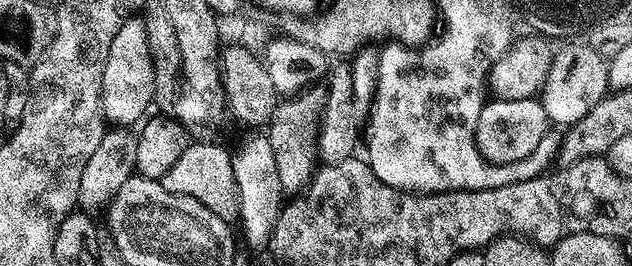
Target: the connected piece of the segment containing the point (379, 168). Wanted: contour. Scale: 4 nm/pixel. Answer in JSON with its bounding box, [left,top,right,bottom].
[363,26,561,194]

